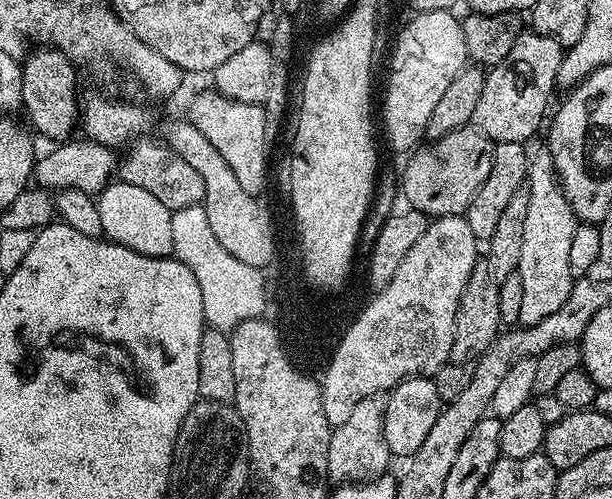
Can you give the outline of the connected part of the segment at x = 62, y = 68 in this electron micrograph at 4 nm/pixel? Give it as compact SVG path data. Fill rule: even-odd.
M39 45L34 48L22 60L21 66L23 68L23 80L21 81L21 97L23 98L21 107L27 115L31 118L30 126L36 132L40 131L47 139L55 139L51 141L67 141L72 138L71 130L76 130L77 124L81 119L81 99L75 96L75 71L77 71L76 64L68 59L64 51L50 45Z

